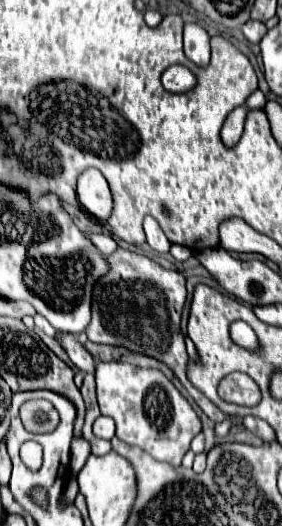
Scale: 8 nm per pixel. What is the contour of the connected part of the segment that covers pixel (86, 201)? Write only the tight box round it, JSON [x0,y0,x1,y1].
[77,170,113,222]

